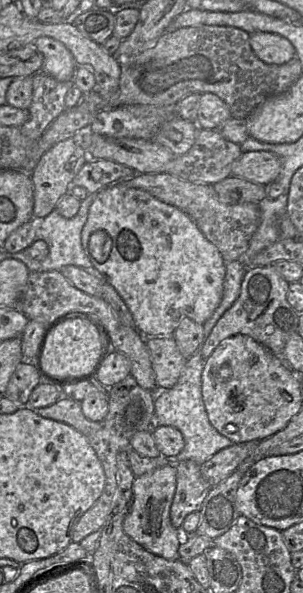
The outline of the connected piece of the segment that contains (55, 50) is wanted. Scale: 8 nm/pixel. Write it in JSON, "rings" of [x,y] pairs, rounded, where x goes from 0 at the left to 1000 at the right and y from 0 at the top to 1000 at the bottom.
{"rings":[[[125,62],[112,71],[116,78],[142,93],[135,120],[191,137],[231,137],[257,110],[238,89],[198,69],[168,62]]]}

